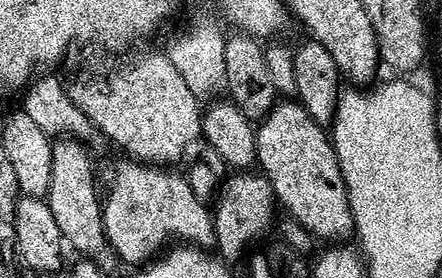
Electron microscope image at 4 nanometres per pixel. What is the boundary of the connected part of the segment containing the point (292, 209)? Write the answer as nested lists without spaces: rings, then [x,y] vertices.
[[[285,99],[273,106],[264,121],[256,126],[257,160],[260,172],[273,184],[273,196],[285,204],[284,212],[295,218],[300,225],[313,234],[314,238],[326,237],[329,243],[337,243],[340,237],[354,232],[353,212],[349,209],[349,196],[345,190],[345,181],[341,178],[341,168],[333,150],[330,134],[317,125],[307,115],[307,111],[296,100]]]

